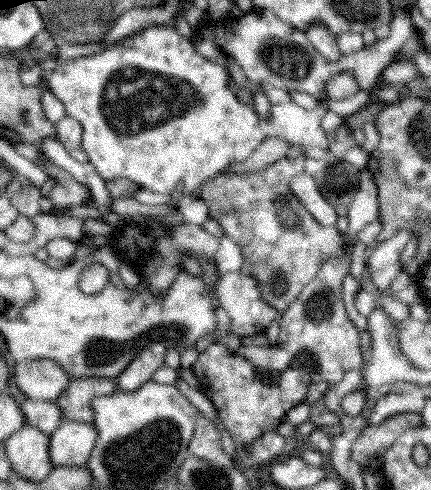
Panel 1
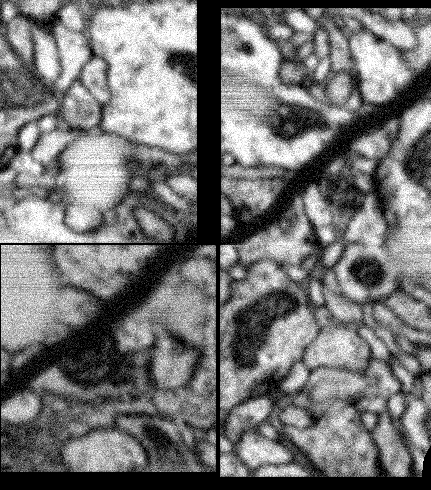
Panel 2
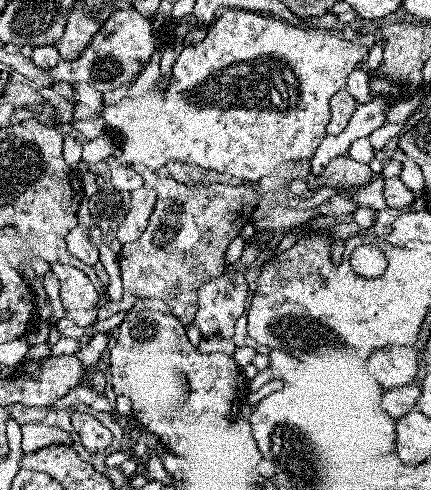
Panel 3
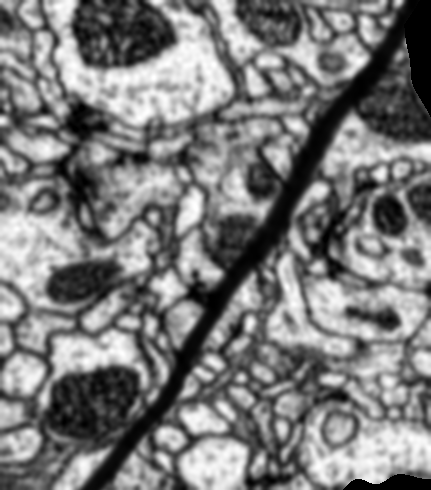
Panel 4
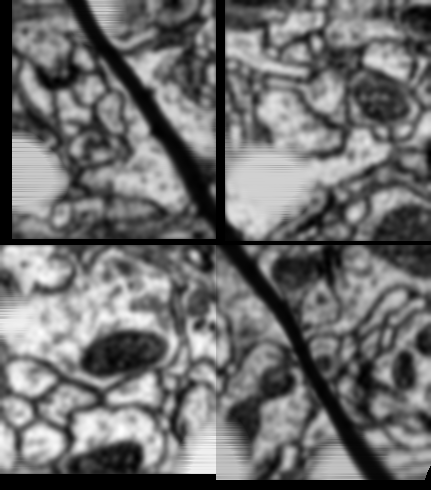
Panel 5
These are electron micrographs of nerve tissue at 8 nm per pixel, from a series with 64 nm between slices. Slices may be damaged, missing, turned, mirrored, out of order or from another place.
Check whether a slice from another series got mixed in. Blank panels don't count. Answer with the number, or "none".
none

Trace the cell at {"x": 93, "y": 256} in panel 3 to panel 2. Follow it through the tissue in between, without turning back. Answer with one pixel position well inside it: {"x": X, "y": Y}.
{"x": 367, "y": 229}

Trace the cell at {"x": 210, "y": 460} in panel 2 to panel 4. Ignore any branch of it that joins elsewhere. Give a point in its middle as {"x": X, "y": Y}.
{"x": 169, "y": 438}

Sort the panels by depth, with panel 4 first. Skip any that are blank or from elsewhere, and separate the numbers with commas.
4, 1, 3, 5, 2

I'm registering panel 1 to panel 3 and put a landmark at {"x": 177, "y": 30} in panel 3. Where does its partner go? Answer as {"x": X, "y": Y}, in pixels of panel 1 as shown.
{"x": 222, "y": 36}

